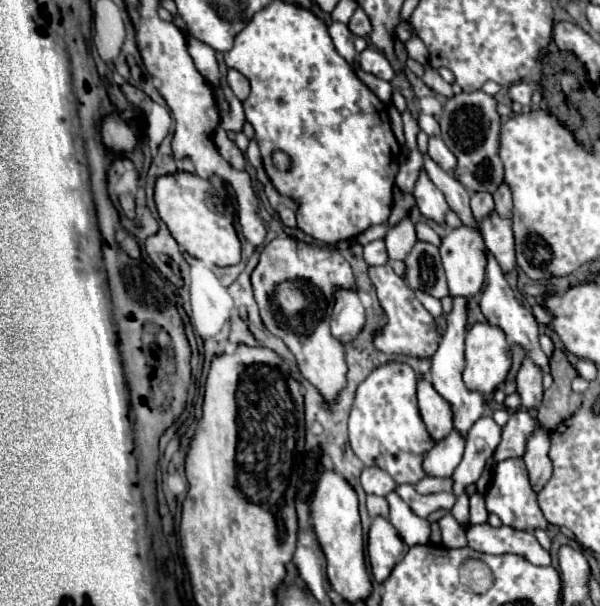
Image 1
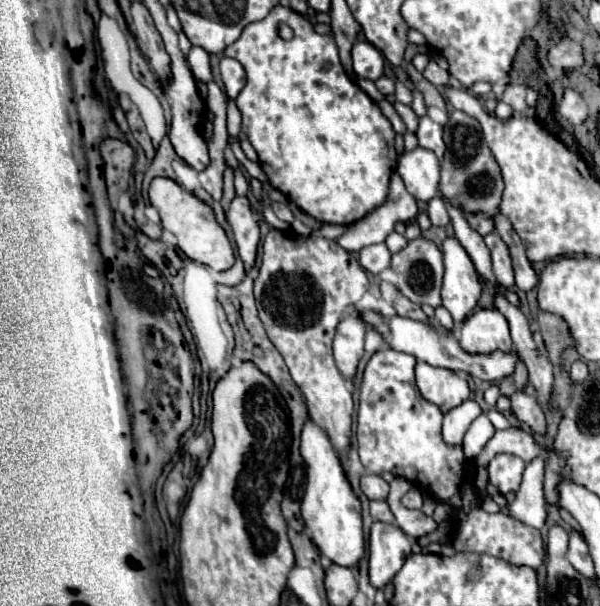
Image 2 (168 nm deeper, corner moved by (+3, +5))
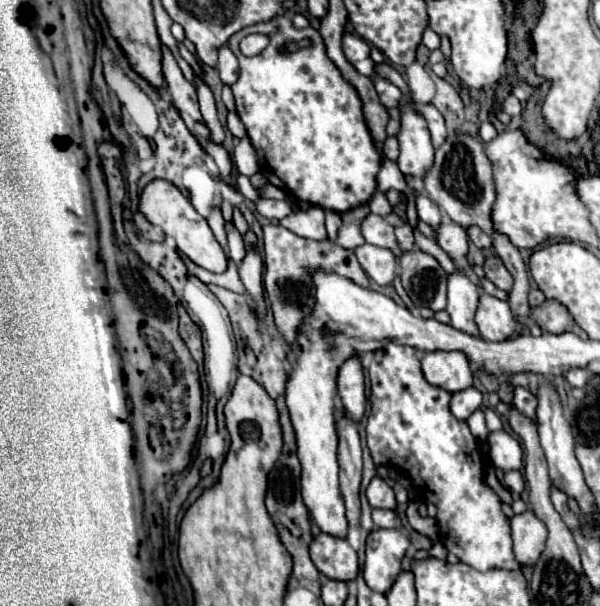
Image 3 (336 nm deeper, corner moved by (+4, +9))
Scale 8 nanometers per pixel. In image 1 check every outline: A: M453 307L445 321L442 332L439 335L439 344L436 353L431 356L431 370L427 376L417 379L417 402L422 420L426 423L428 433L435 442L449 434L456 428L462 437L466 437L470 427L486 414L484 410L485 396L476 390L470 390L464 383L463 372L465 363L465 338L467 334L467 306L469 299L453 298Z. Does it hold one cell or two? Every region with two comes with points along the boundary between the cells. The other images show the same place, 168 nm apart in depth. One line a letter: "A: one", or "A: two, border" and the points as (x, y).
A: two, border (428, 375), (431, 384), (449, 403), (454, 427)

